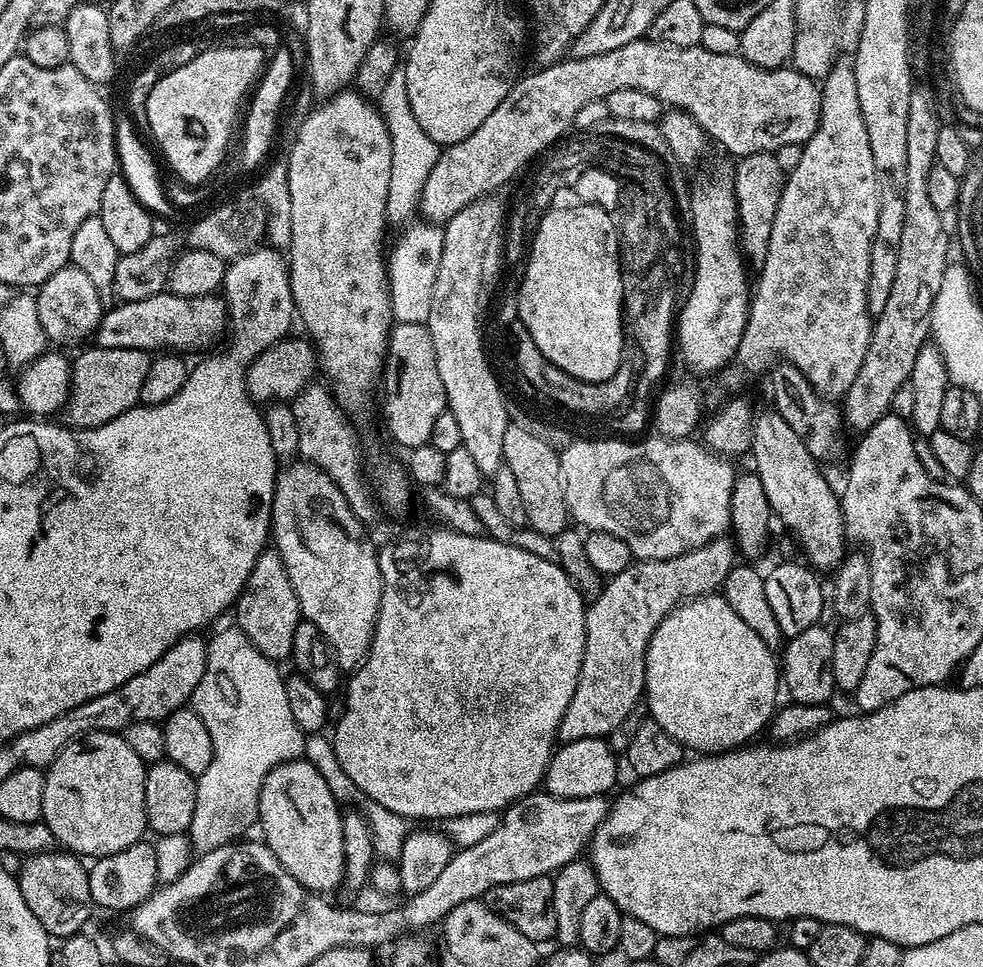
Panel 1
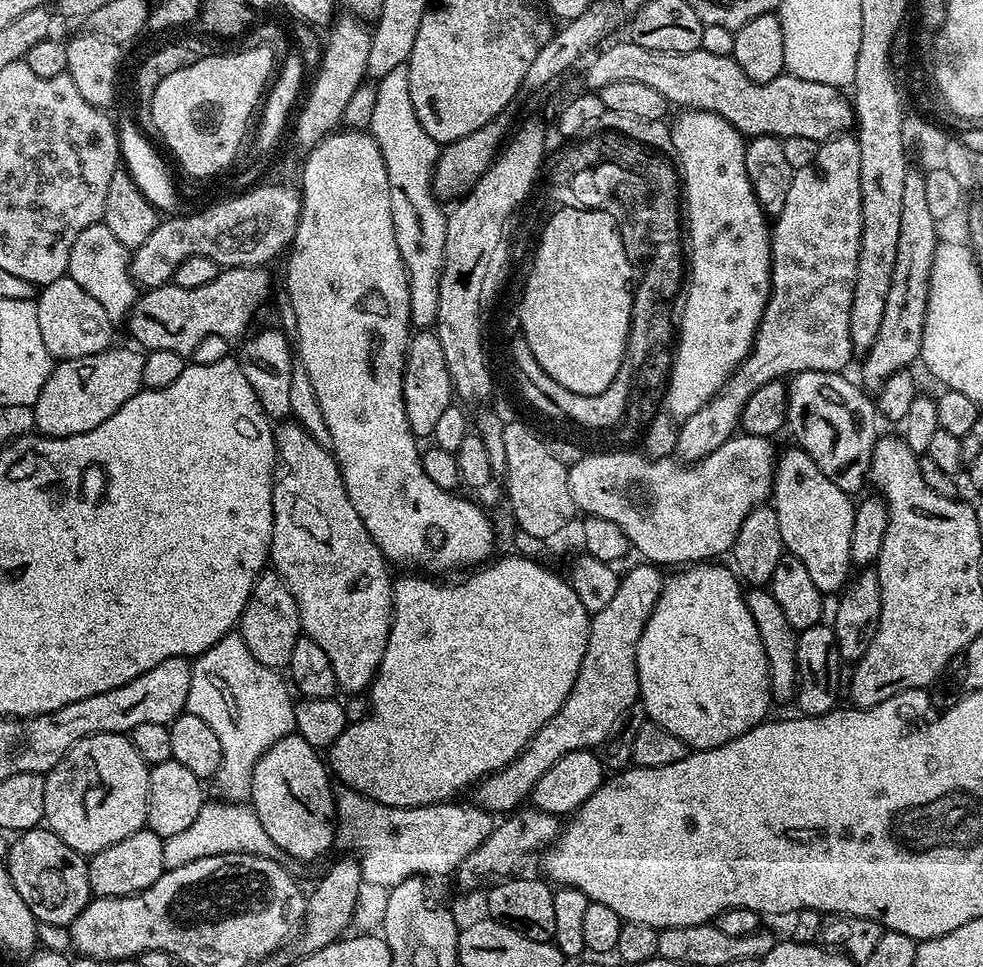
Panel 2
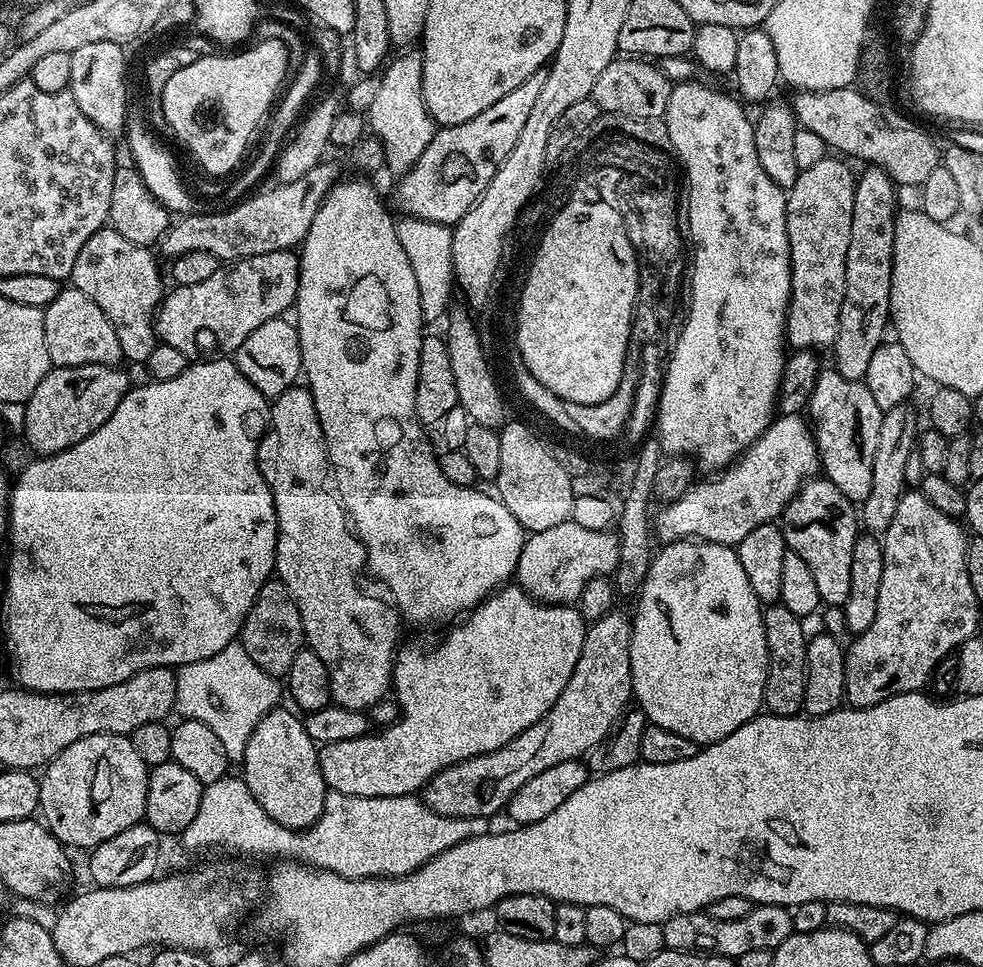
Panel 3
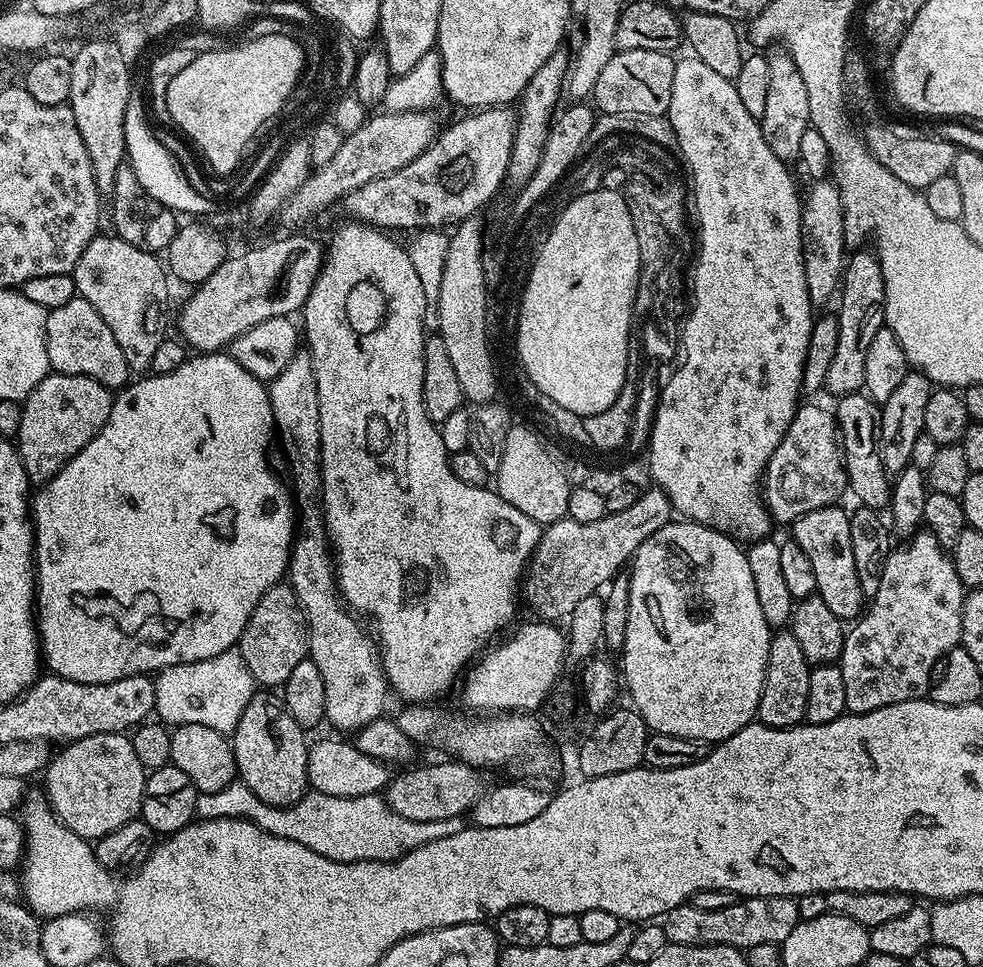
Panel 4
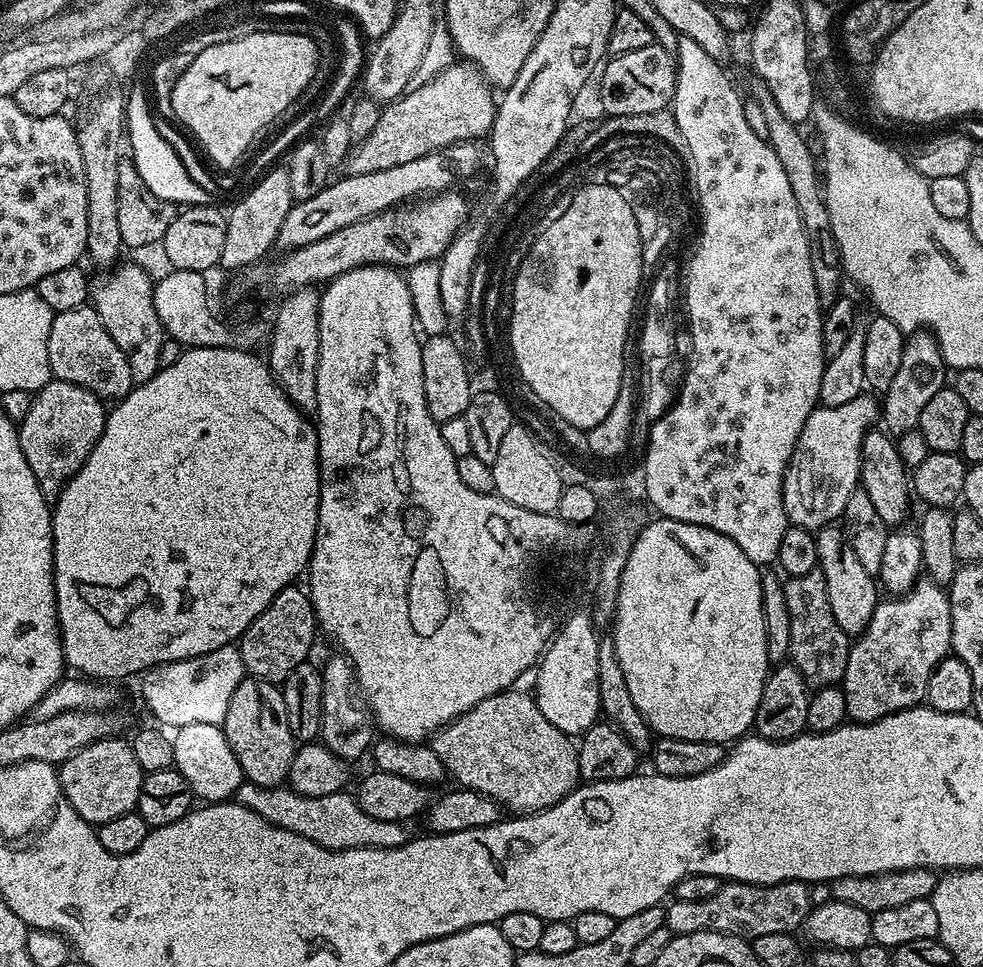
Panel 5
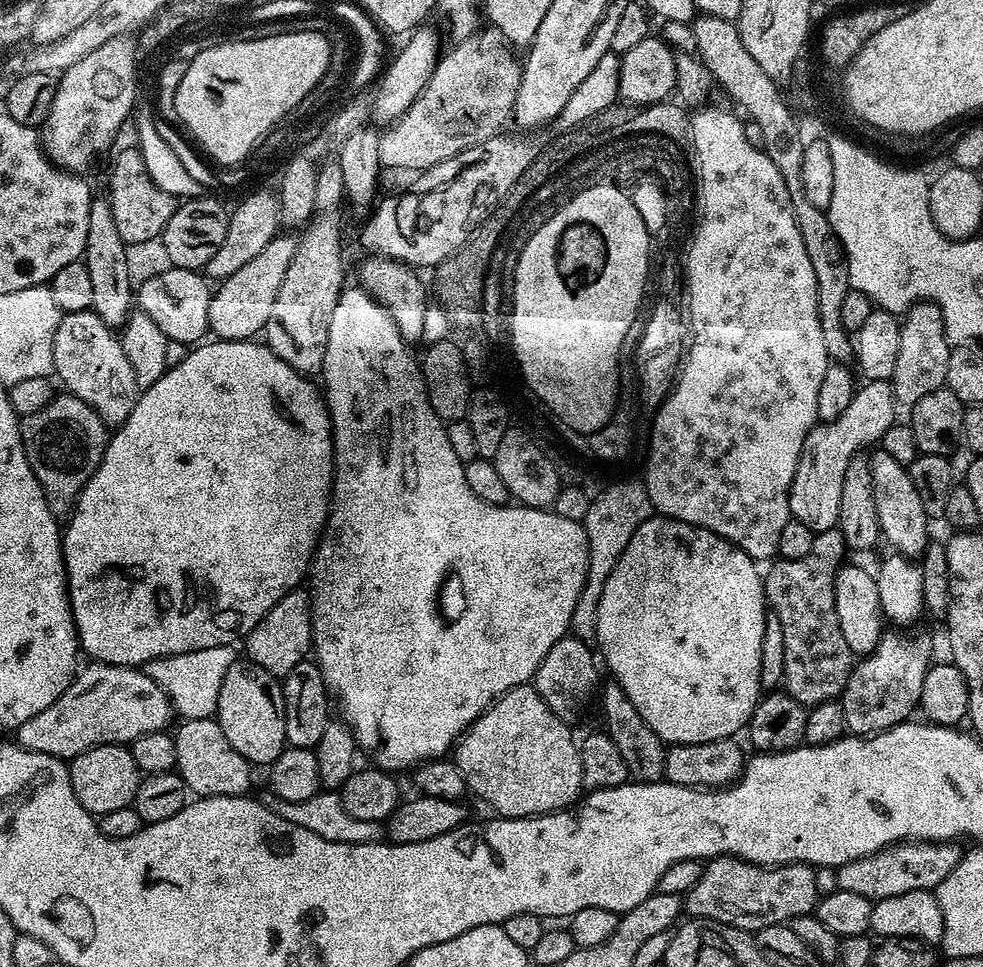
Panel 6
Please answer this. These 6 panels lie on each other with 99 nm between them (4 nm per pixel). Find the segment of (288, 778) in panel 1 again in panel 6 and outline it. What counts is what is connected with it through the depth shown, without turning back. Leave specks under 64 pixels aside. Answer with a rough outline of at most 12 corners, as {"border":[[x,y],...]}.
{"border":[[237,658],[214,718],[253,766],[288,744],[281,681]]}

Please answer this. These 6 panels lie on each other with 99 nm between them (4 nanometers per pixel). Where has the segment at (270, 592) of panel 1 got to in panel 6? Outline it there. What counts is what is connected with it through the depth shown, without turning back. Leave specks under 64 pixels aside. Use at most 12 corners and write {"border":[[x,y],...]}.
{"border":[[287,592],[250,630],[247,659],[283,678],[309,659],[312,602]]}

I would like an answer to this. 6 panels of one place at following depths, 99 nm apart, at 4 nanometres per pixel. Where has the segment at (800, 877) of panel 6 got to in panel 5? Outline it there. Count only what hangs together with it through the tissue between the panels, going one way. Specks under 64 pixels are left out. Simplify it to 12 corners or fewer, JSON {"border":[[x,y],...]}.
{"border":[[800,880],[724,882],[716,896],[673,899],[678,936],[795,933],[813,909]]}

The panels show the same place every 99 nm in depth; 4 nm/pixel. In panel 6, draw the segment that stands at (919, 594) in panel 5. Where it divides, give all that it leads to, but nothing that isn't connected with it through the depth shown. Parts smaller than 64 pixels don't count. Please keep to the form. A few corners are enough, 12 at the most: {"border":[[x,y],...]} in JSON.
{"border":[[888,630],[838,699],[871,738],[913,719],[932,640]]}

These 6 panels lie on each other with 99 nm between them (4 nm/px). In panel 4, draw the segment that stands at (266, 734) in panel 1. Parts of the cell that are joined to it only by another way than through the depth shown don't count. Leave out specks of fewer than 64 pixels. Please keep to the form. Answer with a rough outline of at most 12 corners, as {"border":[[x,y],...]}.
{"border":[[239,650],[155,673],[165,725],[230,734],[258,691]]}

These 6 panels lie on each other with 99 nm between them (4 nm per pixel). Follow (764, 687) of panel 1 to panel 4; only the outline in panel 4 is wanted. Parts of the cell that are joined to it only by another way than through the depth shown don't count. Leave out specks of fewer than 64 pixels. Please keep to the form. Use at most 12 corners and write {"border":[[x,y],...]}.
{"border":[[680,518],[630,561],[622,684],[652,732],[753,723],[748,553]]}

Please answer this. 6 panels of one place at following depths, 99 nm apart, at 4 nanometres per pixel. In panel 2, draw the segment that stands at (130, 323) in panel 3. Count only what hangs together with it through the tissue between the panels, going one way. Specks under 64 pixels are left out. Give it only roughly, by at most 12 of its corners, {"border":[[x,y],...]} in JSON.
{"border":[[104,223],[70,249],[68,274],[127,321],[138,299],[130,250]]}

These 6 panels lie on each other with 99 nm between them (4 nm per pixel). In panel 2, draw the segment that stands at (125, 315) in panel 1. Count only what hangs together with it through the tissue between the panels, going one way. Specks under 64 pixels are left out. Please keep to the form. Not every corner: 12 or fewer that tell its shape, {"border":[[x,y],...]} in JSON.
{"border":[[264,266],[206,286],[147,289],[128,313],[141,349],[185,358],[239,341],[272,292]]}

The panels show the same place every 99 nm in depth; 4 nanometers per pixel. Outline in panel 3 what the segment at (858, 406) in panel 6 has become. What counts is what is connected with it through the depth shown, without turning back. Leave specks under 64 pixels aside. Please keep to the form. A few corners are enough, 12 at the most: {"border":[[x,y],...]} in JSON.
{"border":[[803,415],[654,516],[661,541],[740,544],[821,471]]}

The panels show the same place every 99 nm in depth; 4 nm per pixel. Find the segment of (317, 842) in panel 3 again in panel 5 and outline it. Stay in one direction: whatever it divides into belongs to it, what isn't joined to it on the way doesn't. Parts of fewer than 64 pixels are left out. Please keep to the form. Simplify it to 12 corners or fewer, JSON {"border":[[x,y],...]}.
{"border":[[243,783],[235,803],[318,846],[393,848],[410,839],[347,791],[310,798]]}

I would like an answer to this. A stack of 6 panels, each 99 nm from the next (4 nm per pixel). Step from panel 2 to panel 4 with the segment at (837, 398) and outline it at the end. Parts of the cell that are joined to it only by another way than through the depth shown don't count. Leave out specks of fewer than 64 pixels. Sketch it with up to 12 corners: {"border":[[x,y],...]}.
{"border":[[863,391],[834,415],[851,495],[887,509],[878,405]]}

